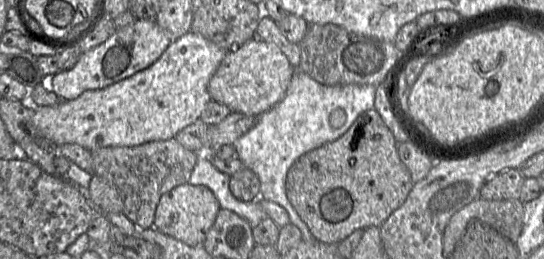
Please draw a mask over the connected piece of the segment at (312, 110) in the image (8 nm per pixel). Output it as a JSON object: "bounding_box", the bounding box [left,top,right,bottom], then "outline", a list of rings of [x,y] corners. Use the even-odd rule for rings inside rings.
{"bounding_box":[233,68,377,241],"outline":[[[295,68],[283,99],[257,116],[255,125],[233,144],[236,156],[260,180],[259,199],[273,201],[283,207],[289,215],[290,223],[300,229],[303,241],[317,240],[287,198],[286,174],[301,155],[340,138],[361,113],[374,109],[376,89],[377,85],[370,84],[324,85],[300,68]]]}

